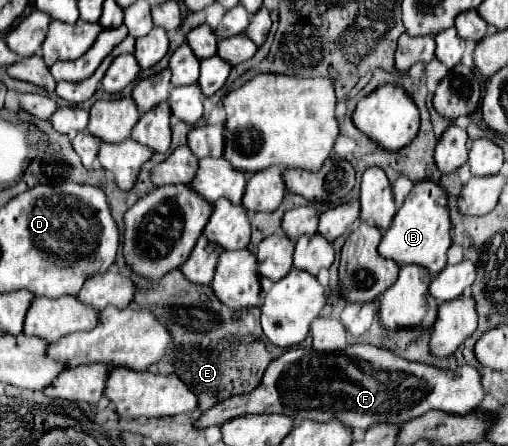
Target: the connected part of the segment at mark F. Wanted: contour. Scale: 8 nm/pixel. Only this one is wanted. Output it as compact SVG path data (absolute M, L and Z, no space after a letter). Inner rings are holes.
M352 344L352 354L318 354L312 348L290 348L266 368L258 388L250 394L232 396L196 420L196 426L220 426L246 414L284 414L298 420L330 422L340 420L348 428L368 430L372 424L404 424L428 410L468 414L482 404L484 388L472 366L458 366L454 372L408 362L388 350L370 344Z

